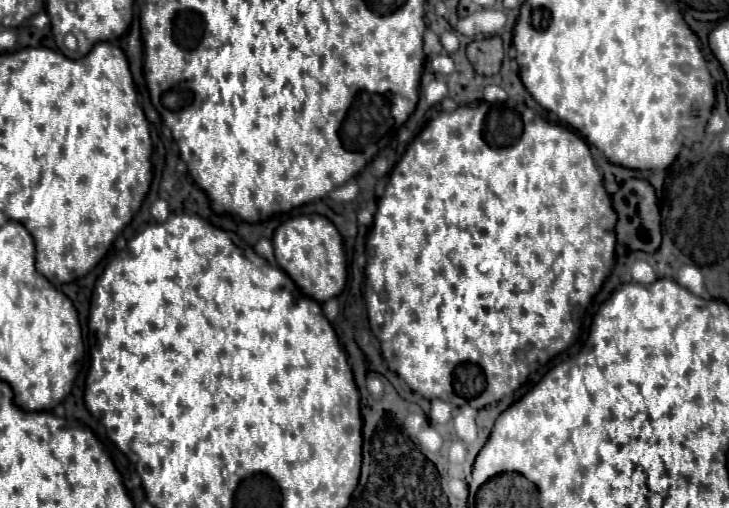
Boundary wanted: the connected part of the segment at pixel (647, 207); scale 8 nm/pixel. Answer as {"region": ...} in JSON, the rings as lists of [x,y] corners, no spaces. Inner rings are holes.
{"region":[[[629,179],[611,197],[611,201],[613,201],[613,209],[619,217],[617,227],[615,227],[617,243],[625,245],[629,251],[655,253],[661,245],[661,223],[659,223],[659,207],[657,207],[657,197],[655,197],[653,187],[643,179]]]}

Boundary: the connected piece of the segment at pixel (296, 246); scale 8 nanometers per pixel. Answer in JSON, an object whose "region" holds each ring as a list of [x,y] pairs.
{"region":[[[299,215],[287,219],[275,231],[273,249],[277,265],[293,279],[305,297],[325,303],[343,291],[347,279],[345,255],[341,249],[341,235],[329,219],[321,215]]]}

